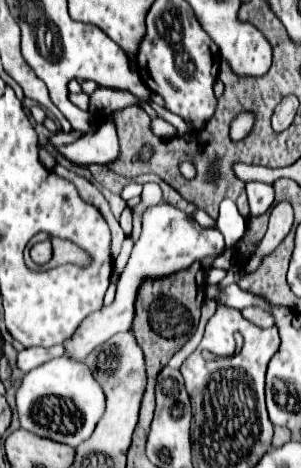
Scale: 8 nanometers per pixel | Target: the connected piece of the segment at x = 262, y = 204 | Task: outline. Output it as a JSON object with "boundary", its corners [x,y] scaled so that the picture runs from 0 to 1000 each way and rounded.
{"boundary":[[[837,387],[817,395],[824,412],[824,434],[831,434],[831,459],[857,464],[877,459],[904,438],[910,438],[910,400],[884,391]]]}

